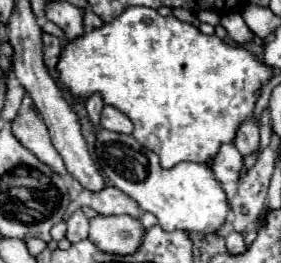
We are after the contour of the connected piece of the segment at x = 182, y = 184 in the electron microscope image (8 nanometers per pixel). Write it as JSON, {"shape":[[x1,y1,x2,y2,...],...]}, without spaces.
{"shape":[[99,93,91,95,85,101,87,113,97,129,97,157,101,169,107,173,107,179,125,195,131,195,131,199,135,199,143,211,153,213,165,231,219,231,229,213,229,201,225,189,221,187,211,167,197,163,179,163,179,167,173,167,171,171,163,169,159,165,159,157,153,151,139,145,133,139,133,135,113,133,99,125,99,111,103,109,103,105,105,103]]}

